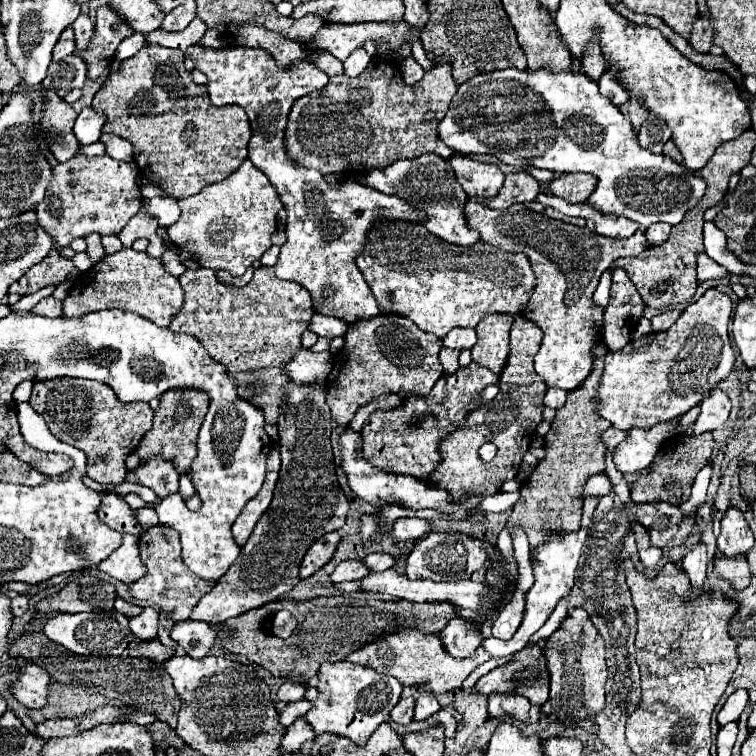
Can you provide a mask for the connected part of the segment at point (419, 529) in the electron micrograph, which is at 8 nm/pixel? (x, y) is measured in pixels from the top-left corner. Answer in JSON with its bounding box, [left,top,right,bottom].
[393,519,429,541]

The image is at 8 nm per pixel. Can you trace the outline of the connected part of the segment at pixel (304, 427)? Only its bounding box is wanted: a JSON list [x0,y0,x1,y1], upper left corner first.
[191,383,349,623]

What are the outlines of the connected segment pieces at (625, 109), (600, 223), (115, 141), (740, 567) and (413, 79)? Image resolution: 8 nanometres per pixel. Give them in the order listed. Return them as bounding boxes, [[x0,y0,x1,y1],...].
[[619,97,649,131],[579,203,641,239],[101,135,133,161],[715,555,751,589],[403,57,425,85]]

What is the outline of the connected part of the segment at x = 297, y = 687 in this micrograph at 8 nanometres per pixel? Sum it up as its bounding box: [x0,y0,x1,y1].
[277,681,307,703]

